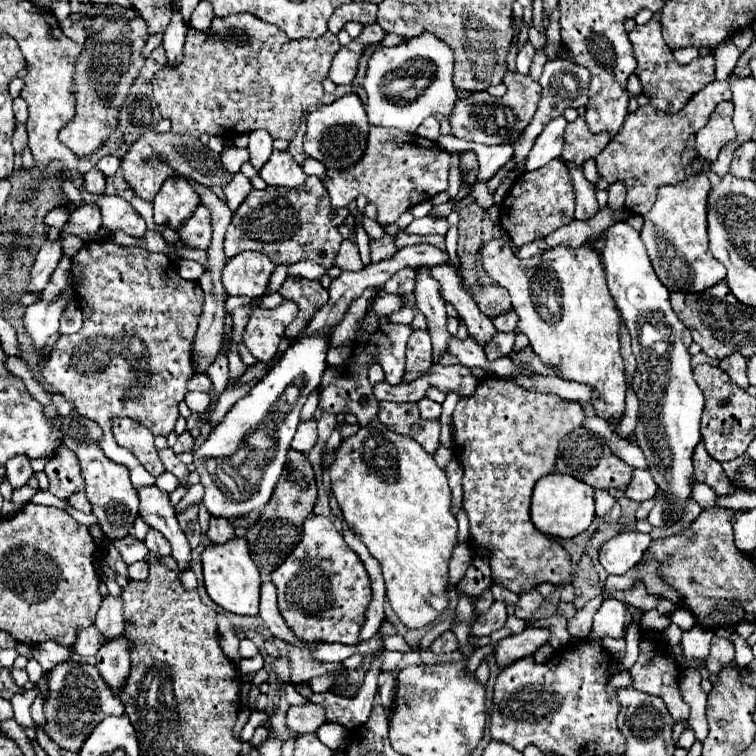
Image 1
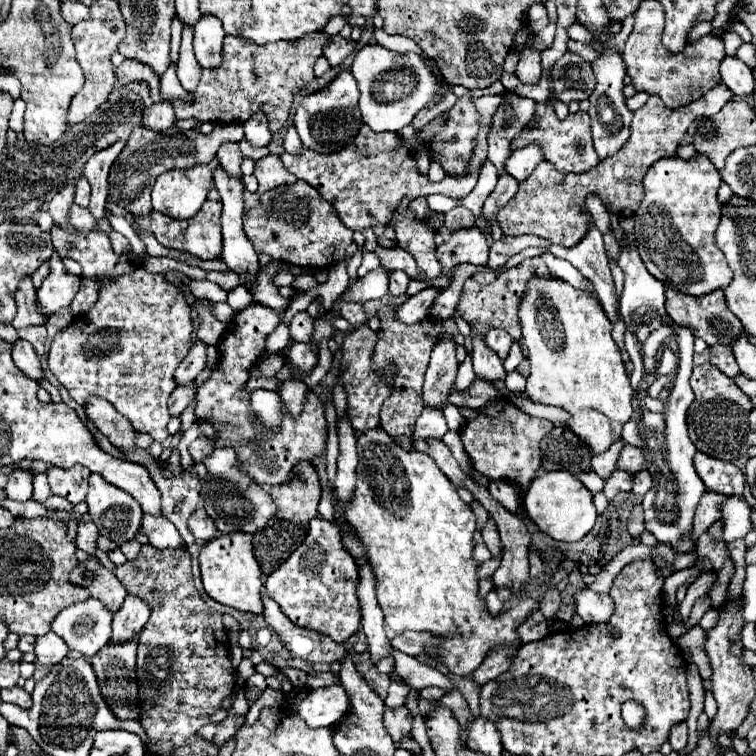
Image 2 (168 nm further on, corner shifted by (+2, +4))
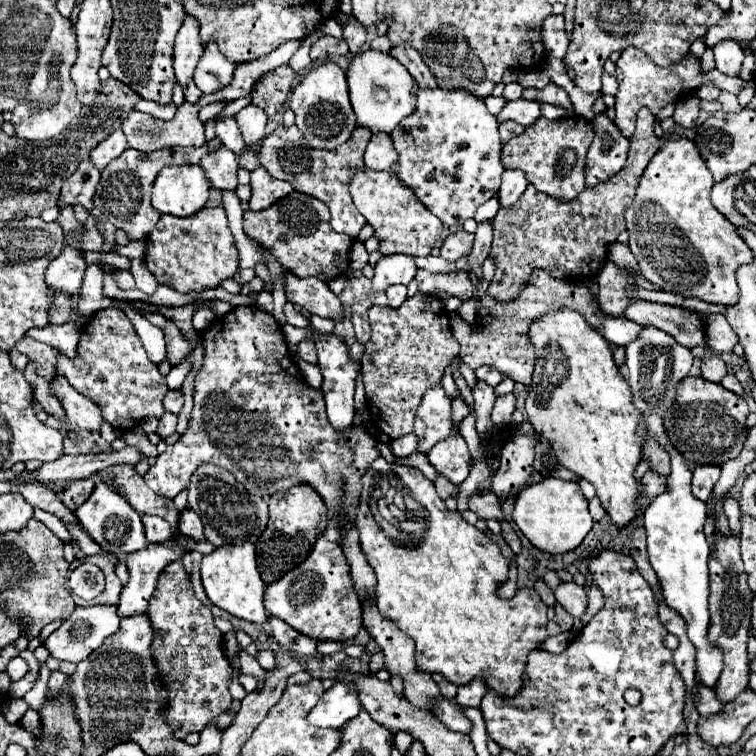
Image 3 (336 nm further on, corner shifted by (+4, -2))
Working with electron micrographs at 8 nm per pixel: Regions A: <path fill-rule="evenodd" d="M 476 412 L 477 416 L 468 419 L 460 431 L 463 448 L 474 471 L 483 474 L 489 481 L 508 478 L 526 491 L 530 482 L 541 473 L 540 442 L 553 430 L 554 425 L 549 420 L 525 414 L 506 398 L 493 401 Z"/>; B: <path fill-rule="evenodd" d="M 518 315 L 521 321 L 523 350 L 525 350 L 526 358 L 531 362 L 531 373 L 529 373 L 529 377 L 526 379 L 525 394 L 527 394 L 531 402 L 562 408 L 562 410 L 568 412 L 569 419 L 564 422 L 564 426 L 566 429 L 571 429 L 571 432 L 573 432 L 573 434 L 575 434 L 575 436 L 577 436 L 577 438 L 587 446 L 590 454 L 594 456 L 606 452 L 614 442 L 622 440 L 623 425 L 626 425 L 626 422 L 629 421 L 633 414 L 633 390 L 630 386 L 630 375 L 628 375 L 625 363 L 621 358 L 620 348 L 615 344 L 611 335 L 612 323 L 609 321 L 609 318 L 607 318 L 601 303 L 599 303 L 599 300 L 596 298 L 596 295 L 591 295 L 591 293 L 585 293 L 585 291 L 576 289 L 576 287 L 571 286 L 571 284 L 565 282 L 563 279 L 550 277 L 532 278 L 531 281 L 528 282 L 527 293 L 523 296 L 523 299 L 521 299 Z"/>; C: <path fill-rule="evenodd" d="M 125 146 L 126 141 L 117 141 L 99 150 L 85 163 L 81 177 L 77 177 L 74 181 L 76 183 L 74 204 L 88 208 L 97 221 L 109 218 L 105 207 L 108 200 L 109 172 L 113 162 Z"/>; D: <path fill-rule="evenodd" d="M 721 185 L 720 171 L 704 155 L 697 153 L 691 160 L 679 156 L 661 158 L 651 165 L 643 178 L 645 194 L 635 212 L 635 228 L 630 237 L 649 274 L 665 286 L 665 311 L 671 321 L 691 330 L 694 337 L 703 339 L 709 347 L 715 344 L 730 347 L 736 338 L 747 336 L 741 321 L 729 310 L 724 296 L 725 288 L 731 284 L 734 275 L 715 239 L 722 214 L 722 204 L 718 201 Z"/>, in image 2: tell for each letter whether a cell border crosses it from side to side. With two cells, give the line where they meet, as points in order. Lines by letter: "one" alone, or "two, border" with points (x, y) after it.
A: one
B: one
C: two, border (82, 174), (89, 185), (88, 207)
D: two, border (665, 289), (676, 289), (695, 296), (704, 295), (715, 289), (724, 290)

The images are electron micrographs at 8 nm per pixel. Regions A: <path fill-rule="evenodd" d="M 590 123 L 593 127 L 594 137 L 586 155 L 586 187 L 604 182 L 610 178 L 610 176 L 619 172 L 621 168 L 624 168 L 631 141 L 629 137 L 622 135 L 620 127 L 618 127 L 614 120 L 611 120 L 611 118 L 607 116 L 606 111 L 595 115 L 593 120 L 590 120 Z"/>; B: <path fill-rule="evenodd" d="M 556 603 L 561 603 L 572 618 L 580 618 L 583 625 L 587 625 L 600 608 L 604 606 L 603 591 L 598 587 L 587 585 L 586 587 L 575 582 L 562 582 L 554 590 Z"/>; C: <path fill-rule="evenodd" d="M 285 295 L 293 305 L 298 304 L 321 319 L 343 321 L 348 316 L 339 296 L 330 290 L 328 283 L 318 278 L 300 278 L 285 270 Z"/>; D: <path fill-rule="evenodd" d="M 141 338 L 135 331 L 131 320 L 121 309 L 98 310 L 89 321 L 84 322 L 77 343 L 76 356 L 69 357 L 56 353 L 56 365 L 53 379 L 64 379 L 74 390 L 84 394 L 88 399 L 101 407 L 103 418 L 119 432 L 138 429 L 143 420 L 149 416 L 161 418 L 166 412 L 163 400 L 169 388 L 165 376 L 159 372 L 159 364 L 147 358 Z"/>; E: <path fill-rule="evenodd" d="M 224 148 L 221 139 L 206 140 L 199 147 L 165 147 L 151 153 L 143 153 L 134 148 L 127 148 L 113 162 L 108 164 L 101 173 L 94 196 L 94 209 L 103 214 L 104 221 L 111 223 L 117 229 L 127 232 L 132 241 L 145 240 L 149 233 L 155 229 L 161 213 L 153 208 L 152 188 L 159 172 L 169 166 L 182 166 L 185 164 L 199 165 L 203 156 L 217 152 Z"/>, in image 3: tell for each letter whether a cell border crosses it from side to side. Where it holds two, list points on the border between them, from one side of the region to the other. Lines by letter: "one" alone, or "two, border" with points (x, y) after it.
A: one
B: two, border (586, 587), (587, 611), (582, 618)
C: one
D: one
E: one

